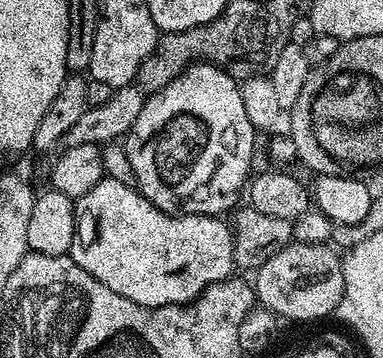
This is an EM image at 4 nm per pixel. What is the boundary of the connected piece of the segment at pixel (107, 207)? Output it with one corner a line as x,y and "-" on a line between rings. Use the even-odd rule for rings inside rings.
104,176
87,195
76,198
77,236
71,256
83,271
90,273
115,295
158,309
164,305
185,305
207,288
234,276
237,260
233,231
228,220
208,213
164,213
133,185

